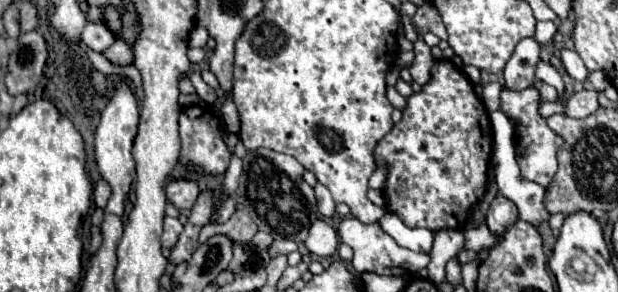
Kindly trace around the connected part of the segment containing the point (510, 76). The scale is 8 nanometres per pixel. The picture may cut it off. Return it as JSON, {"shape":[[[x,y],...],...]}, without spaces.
{"shape":[[[525,38],[515,46],[511,60],[505,66],[505,86],[511,90],[523,90],[535,82],[535,64],[539,62],[539,42]]]}

